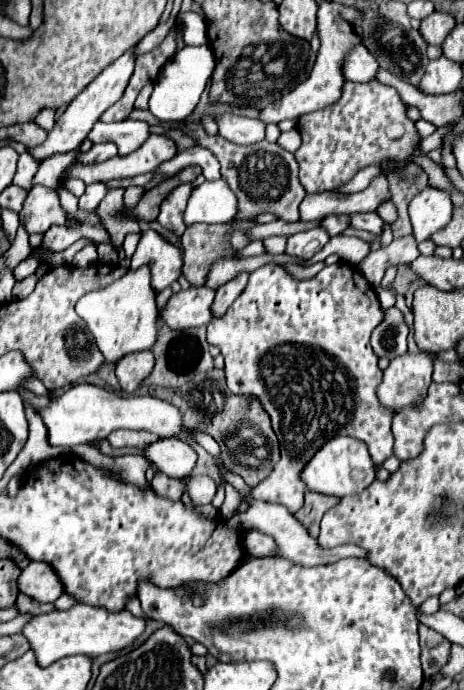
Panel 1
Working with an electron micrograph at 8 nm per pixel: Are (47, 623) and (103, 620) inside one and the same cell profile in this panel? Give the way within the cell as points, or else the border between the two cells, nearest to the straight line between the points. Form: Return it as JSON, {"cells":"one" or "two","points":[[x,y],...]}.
{"cells":"one","points":[[90,628]]}

